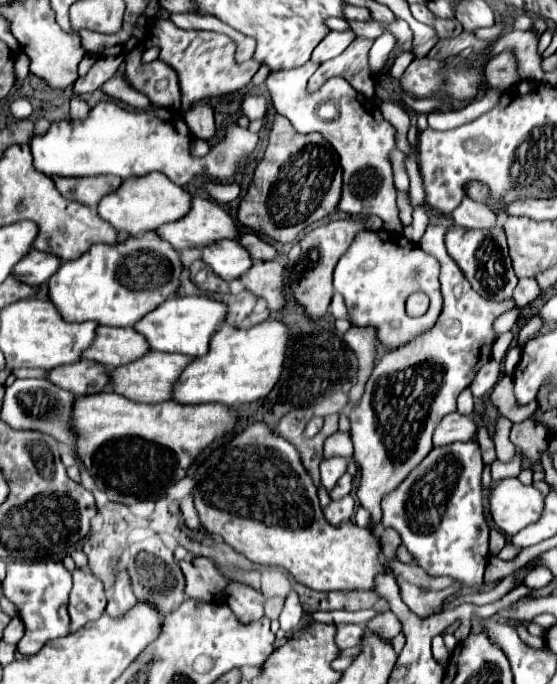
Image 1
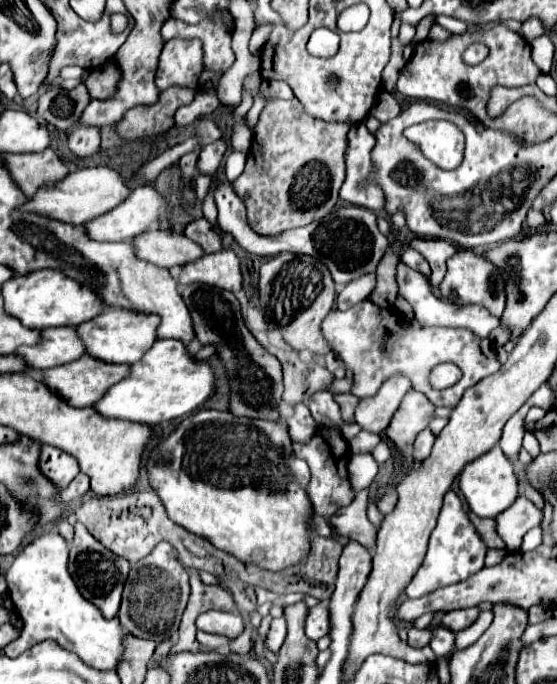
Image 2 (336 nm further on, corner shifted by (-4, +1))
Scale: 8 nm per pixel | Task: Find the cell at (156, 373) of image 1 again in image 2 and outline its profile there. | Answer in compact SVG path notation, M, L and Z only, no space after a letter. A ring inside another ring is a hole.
M82 355L80 359L54 367L54 369L46 369L42 371L42 383L50 387L52 393L58 393L62 399L66 399L66 403L70 403L72 407L92 407L94 401L98 401L98 397L102 397L102 393L118 383L124 375L126 375L128 365L114 365L114 363L104 363L98 361L94 357Z

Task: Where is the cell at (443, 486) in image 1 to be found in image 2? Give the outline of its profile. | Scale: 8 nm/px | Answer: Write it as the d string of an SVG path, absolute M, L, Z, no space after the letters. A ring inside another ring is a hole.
M448 491L446 497L444 497L440 517L438 517L438 525L430 535L426 557L424 557L422 565L418 567L416 575L412 577L412 581L408 583L408 587L404 589L404 593L410 599L418 599L418 597L424 597L424 595L432 593L438 587L446 587L446 585L460 583L460 581L468 579L470 575L474 575L478 569L484 567L486 551L488 549L482 543L482 539L478 537L474 525L470 523L468 513L464 513L460 497L452 491Z

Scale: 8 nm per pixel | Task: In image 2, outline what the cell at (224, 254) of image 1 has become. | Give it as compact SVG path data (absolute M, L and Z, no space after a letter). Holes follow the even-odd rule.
M156 229L144 231L132 241L134 255L142 261L150 261L158 267L176 267L186 261L194 261L202 257L202 249L172 229Z

